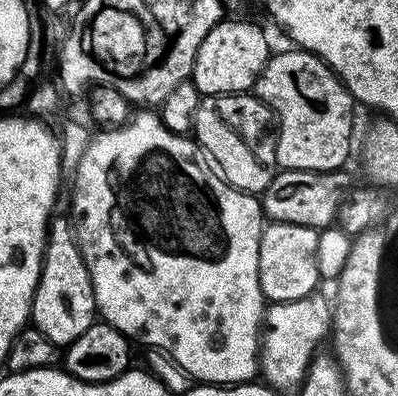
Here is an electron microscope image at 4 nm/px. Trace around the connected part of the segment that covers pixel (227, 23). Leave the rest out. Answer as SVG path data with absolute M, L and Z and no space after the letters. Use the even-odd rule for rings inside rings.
M229 18L217 22L195 56L191 81L201 95L206 94L243 94L252 91L262 68L269 63L271 49L269 38L253 22L241 18Z

